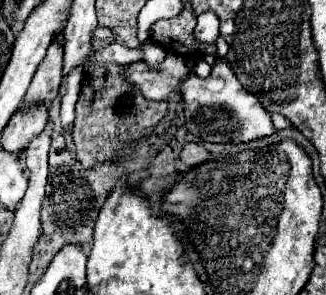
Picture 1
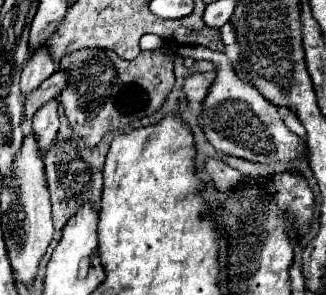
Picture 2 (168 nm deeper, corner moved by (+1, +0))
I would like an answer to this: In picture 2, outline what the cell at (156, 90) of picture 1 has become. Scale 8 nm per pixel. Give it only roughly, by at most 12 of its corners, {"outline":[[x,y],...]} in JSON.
{"outline":[[215,72],[189,74],[183,80],[187,102],[201,102]]}

